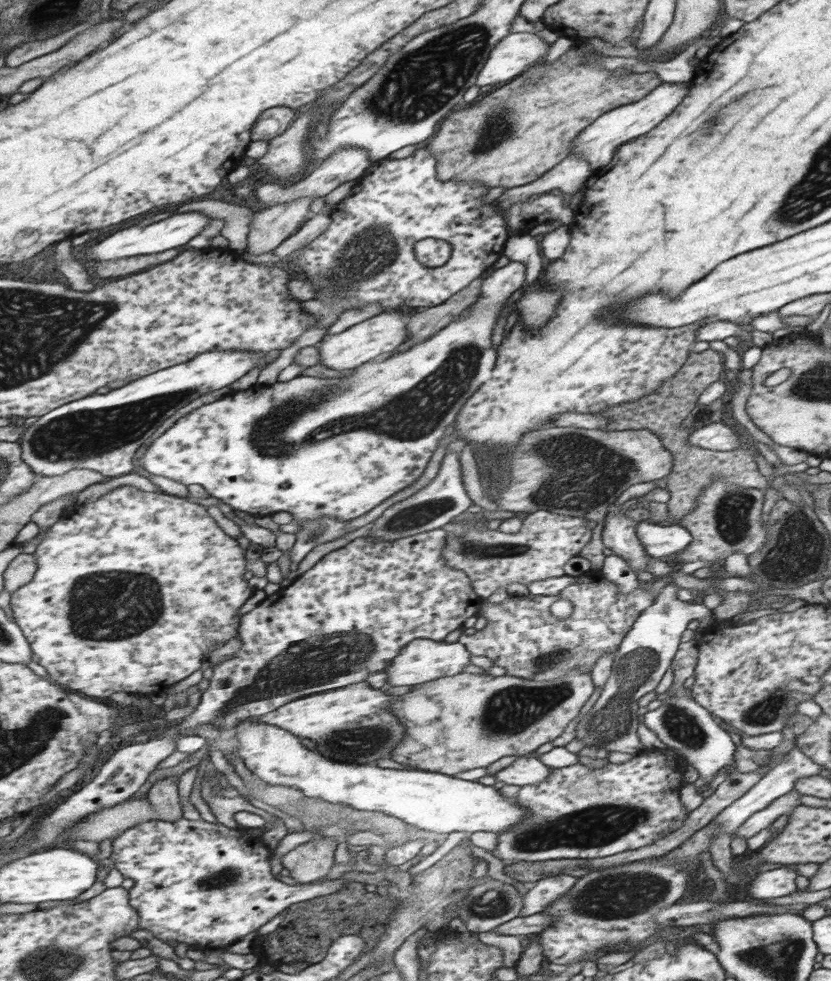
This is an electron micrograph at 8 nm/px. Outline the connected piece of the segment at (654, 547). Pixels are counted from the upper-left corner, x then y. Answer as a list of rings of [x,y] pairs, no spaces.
[[[641,521],[636,524],[636,536],[650,557],[662,558],[684,551],[692,543],[692,536],[685,527]]]

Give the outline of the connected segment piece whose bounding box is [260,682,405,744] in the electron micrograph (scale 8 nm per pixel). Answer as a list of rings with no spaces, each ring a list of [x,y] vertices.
[[[360,682],[360,684],[352,684],[348,688],[329,690],[298,699],[289,705],[281,706],[274,712],[265,714],[260,719],[261,722],[280,726],[284,730],[311,740],[320,740],[320,734],[334,736],[338,732],[354,730],[354,728],[380,728],[392,736],[394,744],[398,744],[404,740],[405,730],[400,726],[402,722],[399,722],[396,716],[392,716],[386,710],[392,700],[394,700],[394,696],[384,694],[382,690],[370,688],[366,682]]]

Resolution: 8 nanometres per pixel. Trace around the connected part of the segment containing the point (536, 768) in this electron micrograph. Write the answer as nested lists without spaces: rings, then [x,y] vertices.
[[[536,756],[517,758],[510,766],[496,772],[496,781],[512,786],[538,784],[549,777],[552,768],[542,764]]]

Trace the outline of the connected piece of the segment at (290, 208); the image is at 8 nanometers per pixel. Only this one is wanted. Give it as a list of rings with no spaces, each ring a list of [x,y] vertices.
[[[302,197],[257,212],[250,224],[248,252],[256,255],[274,252],[310,220],[314,200],[316,197]]]

